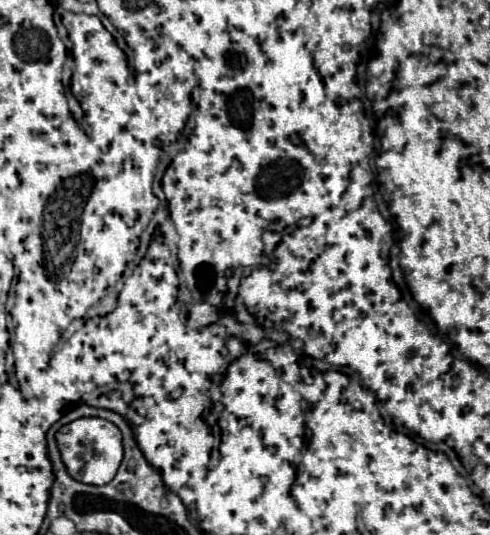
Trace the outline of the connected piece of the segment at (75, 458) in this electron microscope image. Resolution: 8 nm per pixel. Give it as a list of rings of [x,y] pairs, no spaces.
[[[78,418],[70,424],[64,424],[56,432],[56,444],[60,448],[62,462],[66,464],[66,470],[74,480],[104,486],[116,476],[122,460],[122,438],[120,430],[116,430],[112,422],[102,418]]]

